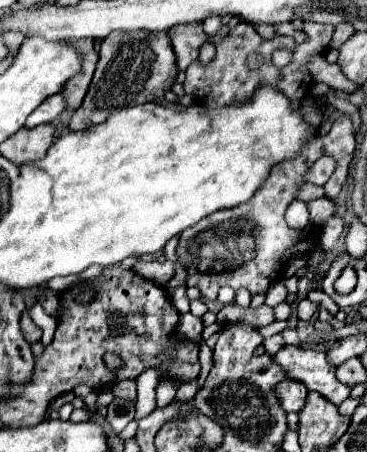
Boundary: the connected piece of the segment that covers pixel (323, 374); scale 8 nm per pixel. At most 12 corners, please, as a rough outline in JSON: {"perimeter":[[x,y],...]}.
{"perimeter":[[284,346],[272,360],[332,404],[350,396],[326,350]]}

